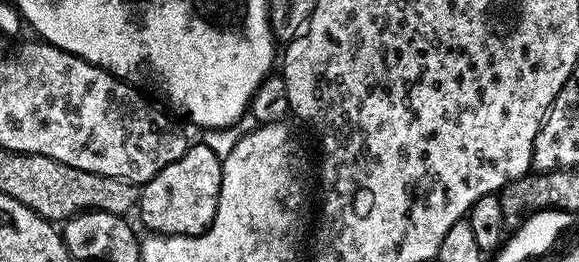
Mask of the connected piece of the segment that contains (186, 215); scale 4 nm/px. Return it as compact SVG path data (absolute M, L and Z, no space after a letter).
M206 144L189 146L178 161L166 165L138 191L140 219L149 232L158 235L186 235L195 237L207 228L216 212L220 196L221 156L215 155Z

